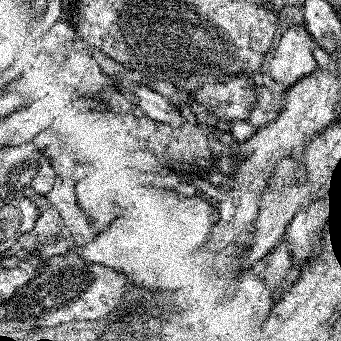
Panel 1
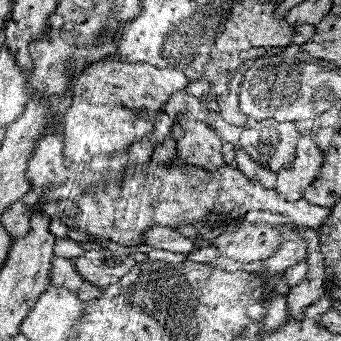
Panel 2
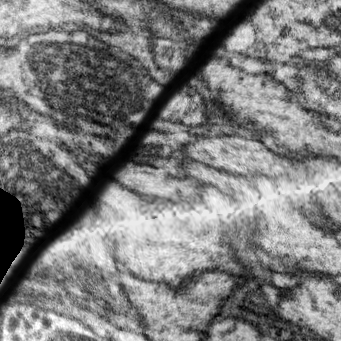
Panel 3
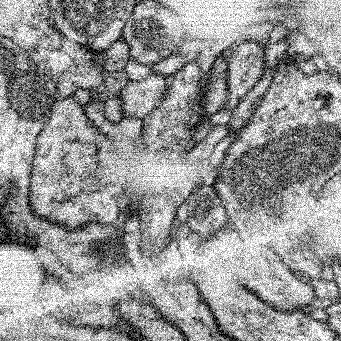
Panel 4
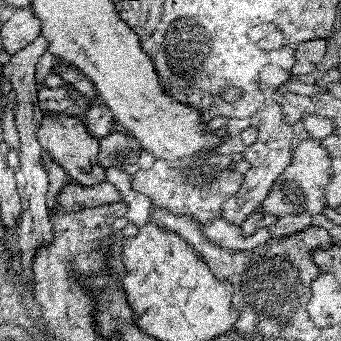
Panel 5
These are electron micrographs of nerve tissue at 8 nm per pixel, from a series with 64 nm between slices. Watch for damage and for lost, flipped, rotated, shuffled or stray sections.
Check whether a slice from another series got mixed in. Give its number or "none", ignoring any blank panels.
3

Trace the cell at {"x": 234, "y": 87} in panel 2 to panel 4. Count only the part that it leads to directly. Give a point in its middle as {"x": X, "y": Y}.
{"x": 116, "y": 57}

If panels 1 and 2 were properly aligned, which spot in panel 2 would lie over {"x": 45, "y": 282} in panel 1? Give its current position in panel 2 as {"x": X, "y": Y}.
{"x": 200, "y": 45}

